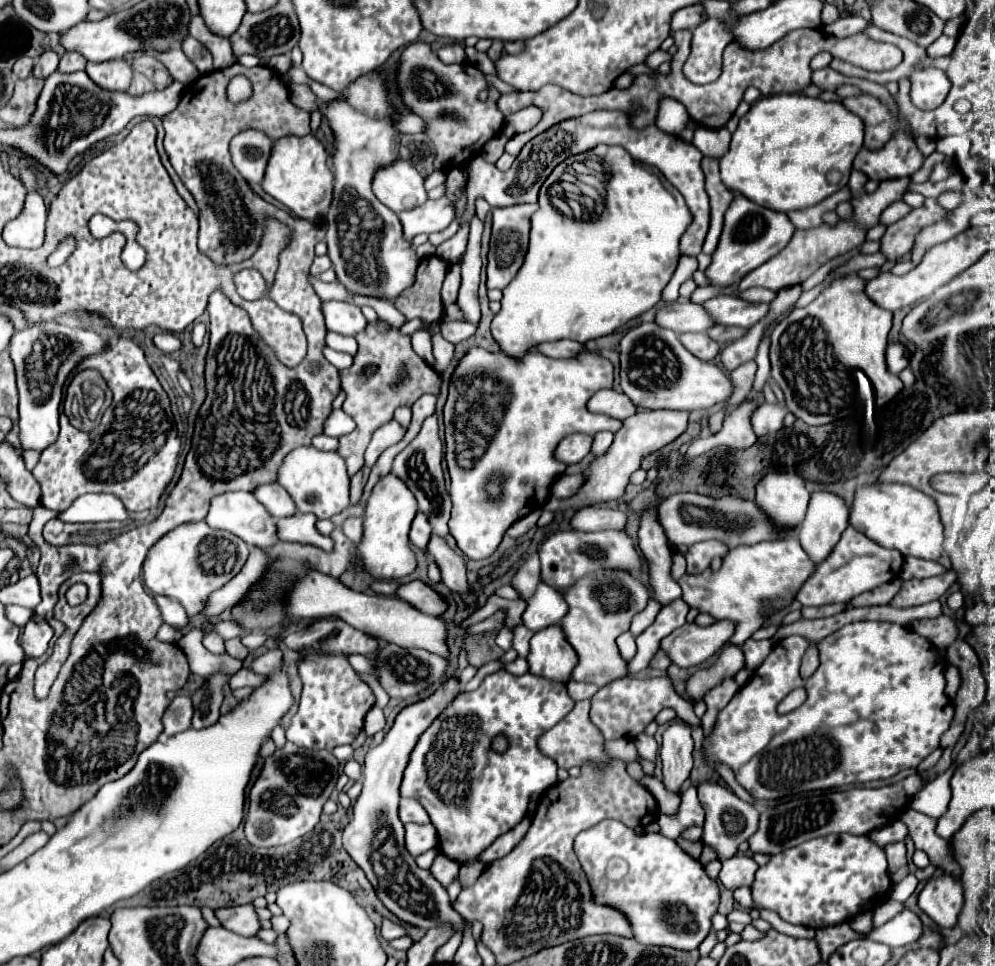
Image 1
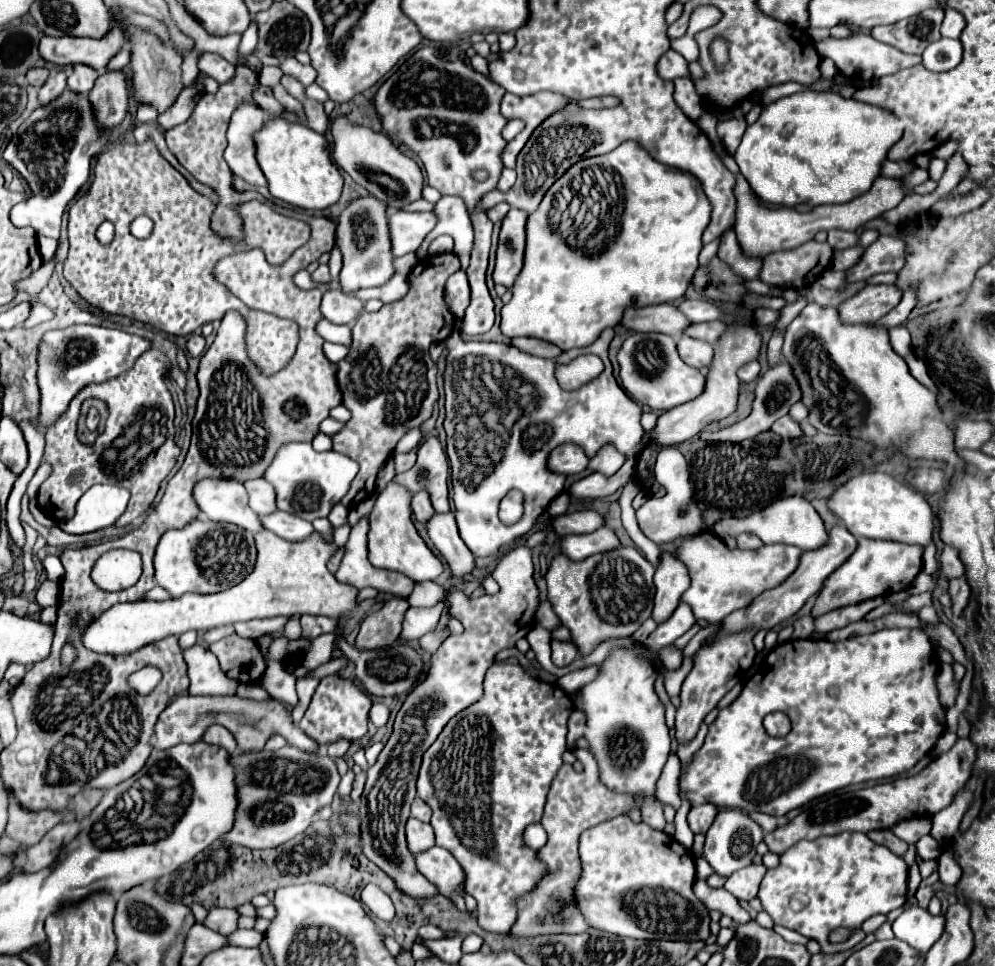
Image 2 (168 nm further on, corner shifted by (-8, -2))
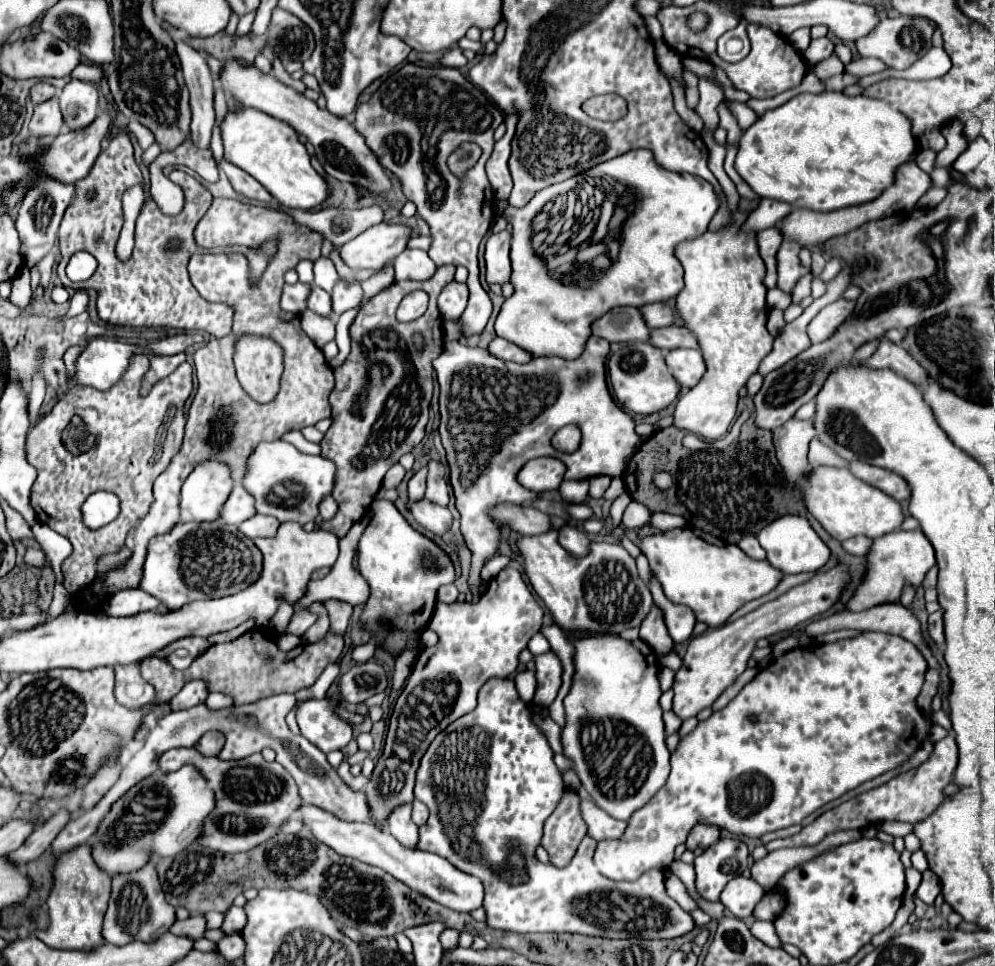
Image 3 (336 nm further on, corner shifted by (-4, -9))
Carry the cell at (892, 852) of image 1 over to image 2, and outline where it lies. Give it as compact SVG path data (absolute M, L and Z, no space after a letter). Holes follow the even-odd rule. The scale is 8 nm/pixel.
M876 830L876 832L870 832L868 834L876 844L880 844L880 846L886 846L888 850L892 850L894 854L898 854L898 856L904 856L906 854L906 850L908 850L908 844L906 842L902 842L900 838L896 838L890 830Z

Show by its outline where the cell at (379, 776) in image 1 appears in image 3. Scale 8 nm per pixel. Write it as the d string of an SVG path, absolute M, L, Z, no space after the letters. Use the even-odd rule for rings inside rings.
M504 567L492 581L488 581L486 591L476 601L462 601L462 603L450 603L450 605L436 603L434 615L428 623L428 629L432 629L438 635L438 643L434 647L424 647L418 653L412 675L408 677L406 687L402 689L402 695L398 697L398 701L394 705L388 735L386 735L384 753L378 759L374 773L372 773L372 779L366 787L366 795L370 797L370 807L374 809L374 819L378 819L380 823L386 823L386 815L398 803L412 803L412 799L414 799L414 793L412 793L414 775L416 775L420 757L424 755L430 741L444 727L448 727L452 721L456 721L458 717L476 709L478 691L488 679L492 679L492 677L506 679L508 675L512 675L516 671L518 655L522 649L526 649L532 635L540 631L542 617L544 617L542 607L532 597L522 575L512 567Z

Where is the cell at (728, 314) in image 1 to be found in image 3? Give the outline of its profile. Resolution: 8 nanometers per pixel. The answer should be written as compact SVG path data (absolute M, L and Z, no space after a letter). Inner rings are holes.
M648 303L648 305L642 305L638 309L640 309L642 319L646 321L646 325L650 329L666 327L666 325L674 323L674 311L670 311L670 307L664 303Z

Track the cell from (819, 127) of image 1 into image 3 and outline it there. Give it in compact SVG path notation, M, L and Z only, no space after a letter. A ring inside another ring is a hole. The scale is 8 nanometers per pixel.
M822 91L796 95L788 103L758 117L740 139L734 167L760 197L784 201L800 209L836 211L878 199L882 191L894 183L896 169L902 163L914 161L918 151L920 145L912 135L910 119L890 103L866 95L852 97L838 91Z

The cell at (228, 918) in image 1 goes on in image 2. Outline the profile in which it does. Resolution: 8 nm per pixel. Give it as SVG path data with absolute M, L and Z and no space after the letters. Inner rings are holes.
M212 908L206 918L206 926L228 936L238 930L238 920L240 914L234 908Z

